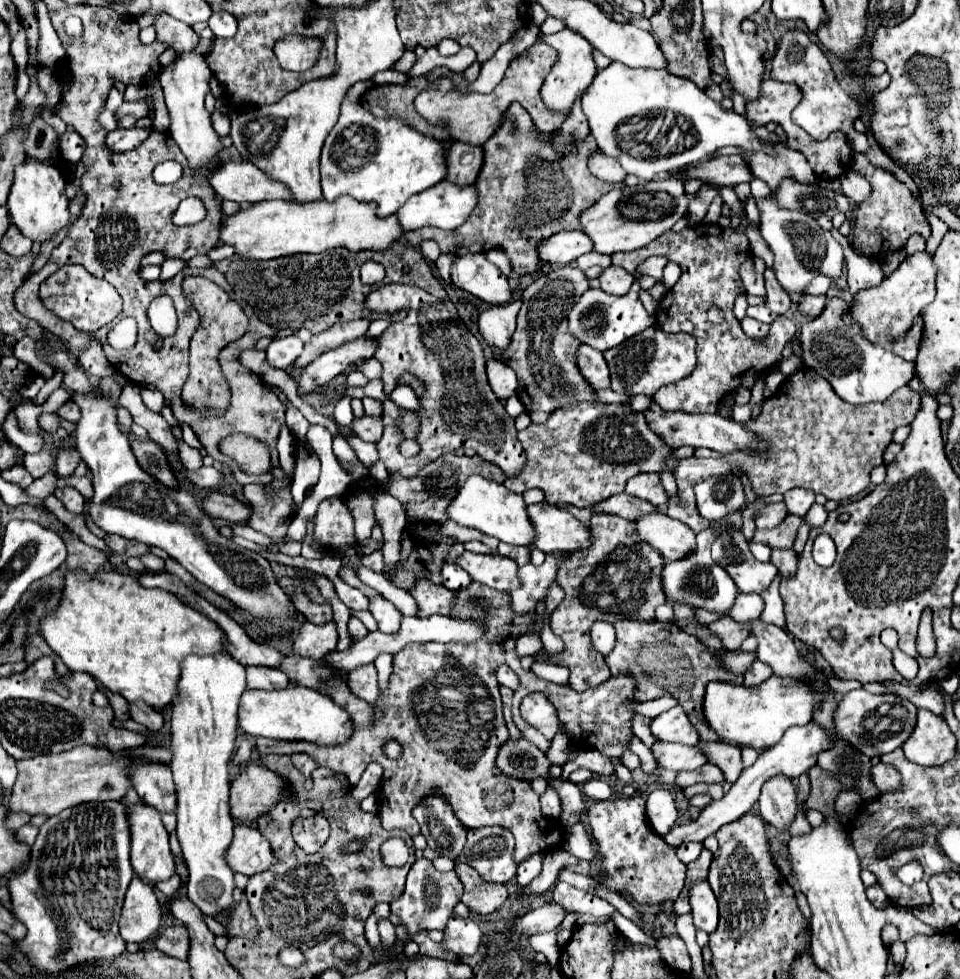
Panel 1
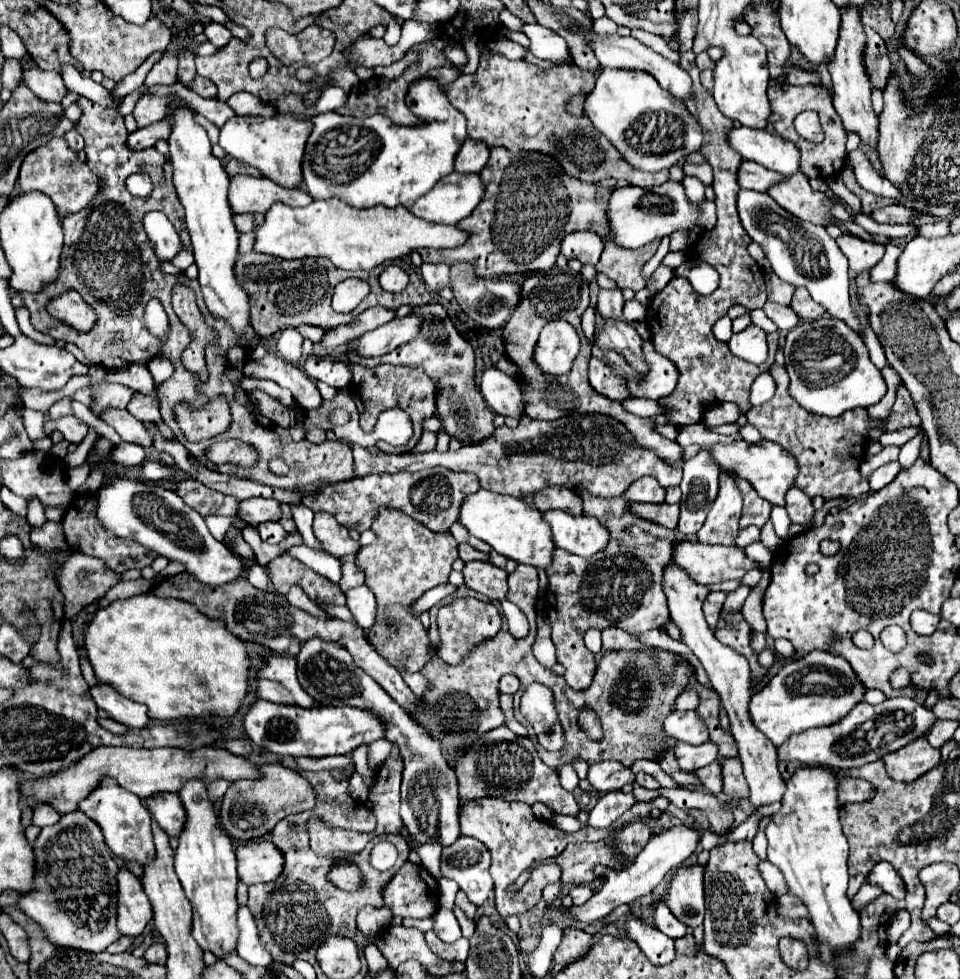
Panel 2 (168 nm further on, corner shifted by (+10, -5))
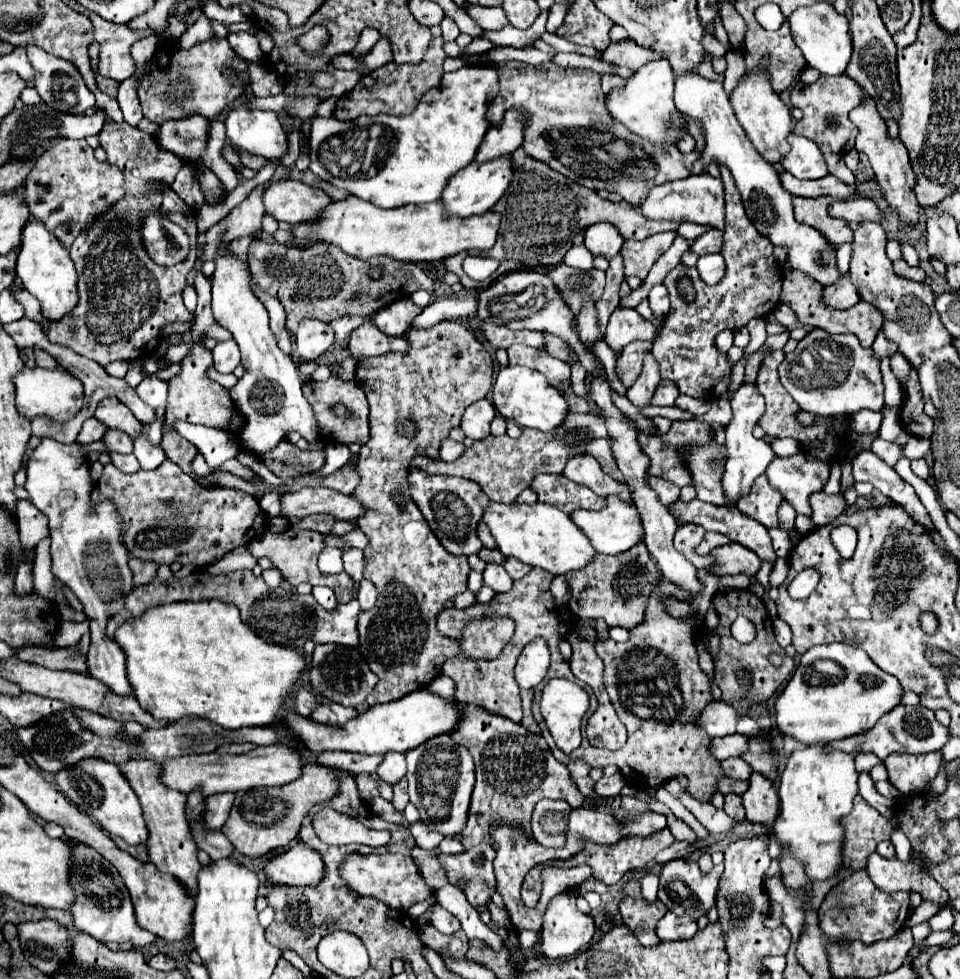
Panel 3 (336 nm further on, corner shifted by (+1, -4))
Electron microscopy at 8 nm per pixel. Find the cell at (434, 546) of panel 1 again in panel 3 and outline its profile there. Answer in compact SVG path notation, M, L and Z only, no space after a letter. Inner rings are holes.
M442 321L442 323L438 323L438 325L432 325L430 329L408 329L408 333L406 333L406 339L408 339L408 343L410 343L410 349L408 349L408 353L386 353L386 355L378 355L378 357L360 357L358 359L358 367L356 367L356 381L358 381L358 385L362 387L362 391L366 393L366 397L368 397L368 405L370 405L370 439L368 439L368 443L366 445L362 445L362 451L360 451L360 459L358 459L358 465L360 465L360 483L358 483L358 487L356 487L356 491L354 491L354 497L358 499L358 501L362 501L366 507L368 507L368 513L358 521L358 527L366 533L366 537L368 537L368 545L366 545L366 549L364 549L364 557L366 557L366 569L364 569L364 577L366 579L370 579L374 585L376 585L376 589L378 589L378 601L376 601L376 605L374 605L374 609L370 609L370 611L362 611L360 613L360 617L358 617L358 633L360 633L360 653L362 653L362 657L364 657L364 661L368 663L368 667L372 669L372 673L376 673L378 675L378 687L374 687L372 691L370 691L370 697L366 697L366 703L368 705L380 705L380 703L388 703L388 701L396 701L398 697L404 697L406 693L410 693L410 691L416 691L416 689L424 689L424 687L428 687L438 675L440 675L440 671L442 671L442 665L444 665L444 661L448 659L448 657L454 657L454 655L458 655L458 651L464 651L466 655L470 655L470 657L480 657L480 659L494 659L494 657L498 657L498 653L504 649L504 645L510 641L510 637L512 637L512 633L514 633L514 621L512 619L508 619L508 617L498 617L498 619L482 619L482 635L480 635L480 641L478 643L468 643L470 641L470 637L468 639L464 639L464 641L456 641L456 639L450 639L450 637L446 637L446 635L442 635L438 629L436 629L436 617L438 617L438 613L440 611L444 611L444 609L448 609L450 607L450 603L452 603L452 597L456 597L456 595L460 595L460 593L464 593L466 591L466 583L468 583L468 573L470 573L470 567L468 567L468 561L466 561L466 557L454 557L454 555L450 555L450 553L446 553L446 549L440 545L440 541L434 537L434 533L430 531L430 527L426 525L426 519L424 519L424 515L420 513L420 509L414 505L414 501L412 501L412 497L410 497L410 493L408 493L408 473L410 473L410 461L414 461L414 457L430 457L432 461L438 461L440 459L440 443L448 437L448 433L450 433L450 429L454 429L454 427L458 427L460 425L460 421L462 421L462 415L464 415L464 409L466 409L466 403L468 405L472 405L472 403L476 403L476 401L480 401L480 399L484 399L486 395L488 395L488 391L490 391L490 387L492 387L492 359L490 359L490 355L486 353L486 349L482 347L482 343L462 325L462 323L458 323L458 321ZM402 421L410 421L410 423L414 423L414 427L416 427L416 435L414 435L414 439L406 439L406 437L402 437L400 435L400 431L398 431L398 423L402 423ZM398 583L402 583L402 585L406 585L408 587L408 591L412 593L412 595L398 595ZM414 599L416 599L416 603L418 603L418 607L420 607L420 611L414 611Z

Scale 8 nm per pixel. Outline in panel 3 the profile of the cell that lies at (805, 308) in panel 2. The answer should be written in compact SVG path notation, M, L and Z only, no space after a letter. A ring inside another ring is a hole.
M844 275L838 285L830 285L830 289L824 289L824 301L826 305L834 309L848 309L860 301L858 291L854 289L852 281Z

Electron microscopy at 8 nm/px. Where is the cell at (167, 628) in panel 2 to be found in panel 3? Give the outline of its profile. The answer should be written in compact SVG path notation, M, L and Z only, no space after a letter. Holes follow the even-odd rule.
M198 601L198 603L170 603L170 605L162 605L156 609L148 609L142 617L138 619L128 619L124 621L116 635L114 641L124 649L126 653L126 667L128 667L128 681L132 683L134 695L140 701L140 705L144 709L148 709L152 713L154 719L166 719L166 721L178 721L186 715L196 715L208 721L216 721L216 725L220 725L222 729L242 729L242 727L270 727L276 725L280 721L280 707L284 703L284 699L288 697L288 693L292 691L292 687L296 685L296 681L302 677L304 669L306 669L306 659L302 653L298 653L296 649L290 647L282 647L282 645L274 645L268 641L262 641L262 637L254 635L250 629L246 629L246 623L240 619L240 613L234 605L226 605L224 601Z

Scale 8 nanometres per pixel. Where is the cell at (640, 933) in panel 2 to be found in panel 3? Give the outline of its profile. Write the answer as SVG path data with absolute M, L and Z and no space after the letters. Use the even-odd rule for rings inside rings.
M630 879L622 887L622 899L620 899L620 915L624 925L630 927L630 931L638 937L638 941L646 947L652 945L652 929L660 921L660 917L666 915L666 905L662 901L646 901L642 897L640 881Z

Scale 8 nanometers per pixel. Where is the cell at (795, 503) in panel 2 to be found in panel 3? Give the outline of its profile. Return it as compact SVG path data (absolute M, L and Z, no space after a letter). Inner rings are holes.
M814 493L810 497L810 505L814 509L812 513L812 521L816 523L816 527L822 527L826 523L830 523L834 517L842 515L846 511L846 499L836 493L836 495L826 495L826 493Z

